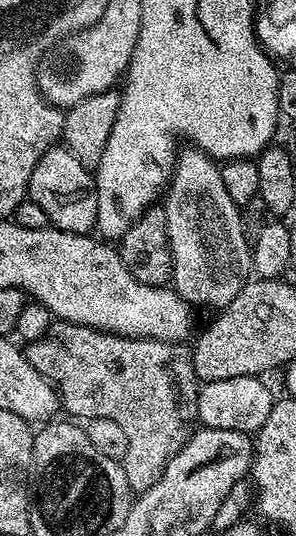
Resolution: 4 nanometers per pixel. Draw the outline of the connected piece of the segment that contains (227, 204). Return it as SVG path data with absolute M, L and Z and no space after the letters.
M186 147L178 155L173 170L173 178L169 182L167 195L163 200L169 249L173 255L172 287L190 305L210 304L213 310L225 308L235 294L239 294L241 285L246 283L251 272L251 244L245 241L245 228L241 225L242 209L227 194L227 186L223 186L223 174L218 161L199 148Z

